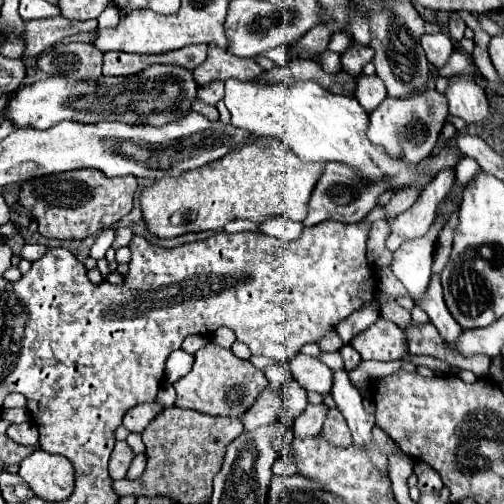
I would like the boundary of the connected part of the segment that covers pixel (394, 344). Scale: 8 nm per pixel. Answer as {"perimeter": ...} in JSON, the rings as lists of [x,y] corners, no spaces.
{"perimeter":[[[378,318],[370,328],[360,332],[350,342],[362,360],[400,360],[406,354],[402,330],[384,318]]]}

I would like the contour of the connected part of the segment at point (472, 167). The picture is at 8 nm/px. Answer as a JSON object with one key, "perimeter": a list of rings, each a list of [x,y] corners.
{"perimeter":[[[463,156],[455,166],[455,175],[458,180],[458,188],[462,188],[480,170],[476,160],[468,156]]]}

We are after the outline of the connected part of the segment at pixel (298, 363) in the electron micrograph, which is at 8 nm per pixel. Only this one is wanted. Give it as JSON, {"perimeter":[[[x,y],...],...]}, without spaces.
{"perimeter":[[[306,354],[294,356],[290,360],[290,368],[292,368],[296,382],[308,392],[326,394],[326,392],[330,392],[330,388],[334,384],[332,370],[312,356],[306,356]]]}

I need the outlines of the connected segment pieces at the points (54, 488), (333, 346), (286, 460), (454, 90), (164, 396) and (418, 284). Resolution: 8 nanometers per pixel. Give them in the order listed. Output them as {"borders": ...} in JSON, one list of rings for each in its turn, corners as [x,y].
{"borders":[[[[34,450],[20,462],[18,474],[38,498],[48,502],[62,502],[74,492],[74,466],[66,456]]],[[[330,328],[330,332],[326,332],[326,336],[324,336],[322,340],[318,340],[316,344],[320,346],[320,350],[326,350],[326,352],[334,352],[334,350],[340,350],[344,342],[338,338],[336,330],[334,330],[334,328]]],[[[286,450],[276,462],[274,462],[274,474],[276,476],[290,476],[290,474],[296,474],[296,468],[294,468],[294,460],[290,456],[290,452]]],[[[458,74],[446,90],[450,114],[462,118],[466,124],[484,124],[490,116],[490,104],[484,90],[472,82],[472,76]]],[[[164,384],[158,392],[156,402],[160,402],[164,408],[168,408],[168,406],[174,406],[174,398],[176,398],[176,392],[174,392],[172,384]]],[[[436,222],[426,236],[404,242],[394,252],[390,270],[408,288],[408,292],[414,300],[418,300],[426,292],[426,286],[430,282],[434,242],[436,242],[436,236],[440,234],[440,230],[442,230],[442,222]]]]}

